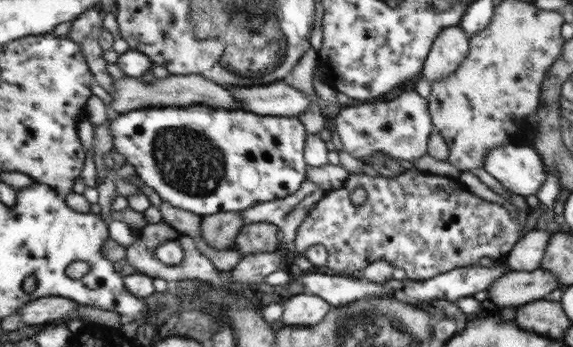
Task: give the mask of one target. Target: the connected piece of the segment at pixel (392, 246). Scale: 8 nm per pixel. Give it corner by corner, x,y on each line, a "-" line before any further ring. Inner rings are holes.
416,168
393,179
351,174
343,187
327,191
301,222
296,233
295,246
297,250
304,252
308,247
324,245
328,251
325,265
327,272
347,275
352,271
365,269
367,264
374,261
386,260
394,267
406,271
406,277
410,280
426,280
460,267
477,265
483,257
497,260
497,257
510,253
529,219
527,213
516,210
519,218
515,221
507,208
473,194
458,179
425,173
-
359,186
367,191
367,199
360,205
354,205
349,195

